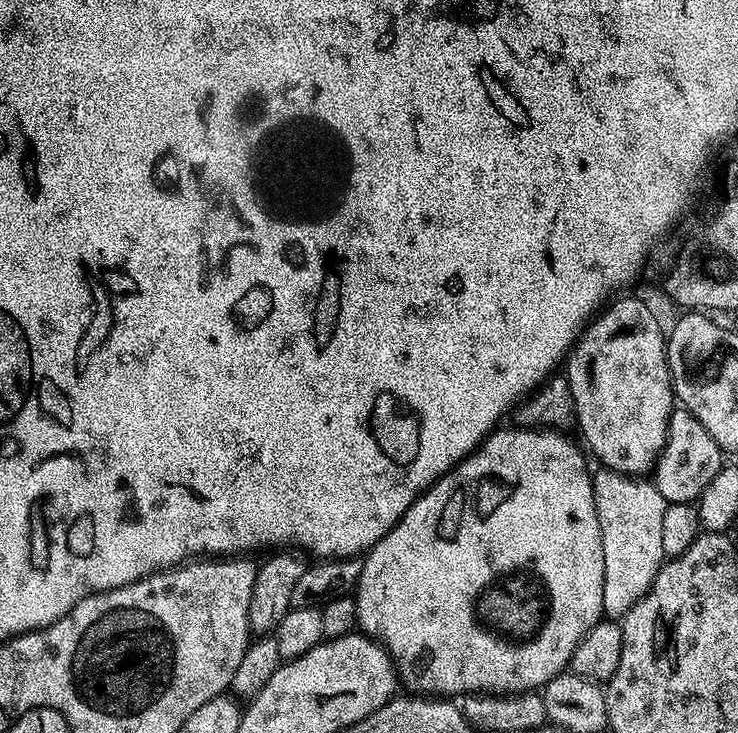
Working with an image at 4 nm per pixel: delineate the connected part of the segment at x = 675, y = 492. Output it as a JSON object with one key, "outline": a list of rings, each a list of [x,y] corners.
{"outline":[[[680,406],[675,409],[668,423],[668,437],[664,443],[660,457],[656,459],[654,483],[662,498],[669,504],[692,504],[703,492],[703,488],[721,470],[722,450],[710,438],[706,426],[694,418],[687,408]]]}

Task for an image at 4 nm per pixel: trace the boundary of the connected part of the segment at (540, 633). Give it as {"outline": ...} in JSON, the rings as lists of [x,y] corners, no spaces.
{"outline":[[[511,426],[512,428],[497,427],[488,433],[488,437],[482,441],[479,448],[475,452],[464,457],[455,468],[451,468],[443,478],[436,481],[432,487],[420,493],[419,498],[408,507],[406,514],[400,521],[391,528],[388,533],[380,539],[376,545],[369,548],[363,557],[364,565],[362,566],[362,574],[360,581],[357,582],[354,589],[354,599],[356,602],[356,623],[359,631],[374,637],[379,643],[388,648],[392,655],[396,666],[399,679],[409,684],[409,689],[415,690],[420,694],[431,694],[436,698],[456,698],[459,692],[463,694],[471,694],[473,692],[486,692],[492,694],[515,694],[517,692],[531,692],[533,690],[543,689],[544,685],[549,684],[558,673],[565,671],[571,665],[574,650],[582,642],[585,634],[592,629],[593,626],[599,624],[604,616],[604,551],[602,550],[602,534],[598,526],[598,514],[594,506],[594,486],[592,485],[593,473],[588,472],[588,464],[584,461],[585,453],[582,451],[581,445],[571,440],[570,437],[564,436],[563,431],[553,430],[551,428],[521,428],[519,426]]]}

